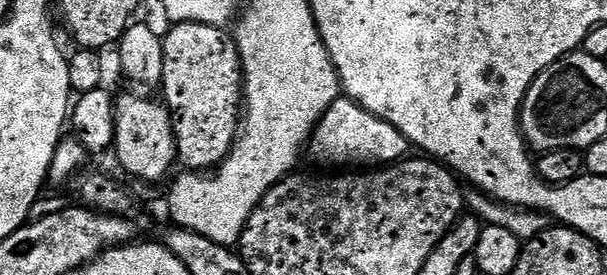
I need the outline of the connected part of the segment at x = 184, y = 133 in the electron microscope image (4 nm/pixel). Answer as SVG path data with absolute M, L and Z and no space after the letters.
M177 23L170 27L168 34L162 35L163 51L165 60L163 61L163 81L161 83L162 101L171 112L171 122L175 125L175 143L179 153L178 161L183 162L188 171L191 172L211 172L220 164L227 161L232 153L233 147L241 133L241 119L245 114L245 87L243 85L243 61L239 58L239 44L226 29L218 26L210 26L205 23Z

